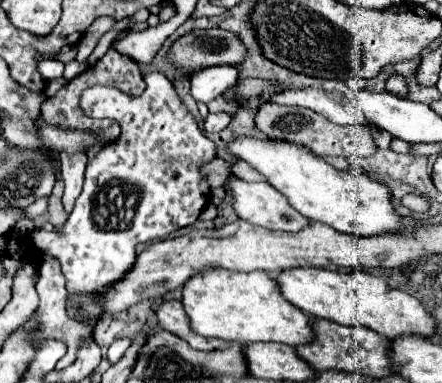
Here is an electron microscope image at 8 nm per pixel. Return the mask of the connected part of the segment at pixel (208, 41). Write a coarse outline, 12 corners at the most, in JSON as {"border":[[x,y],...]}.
{"border":[[219,28],[179,38],[169,60],[187,74],[239,64],[245,48]]}

